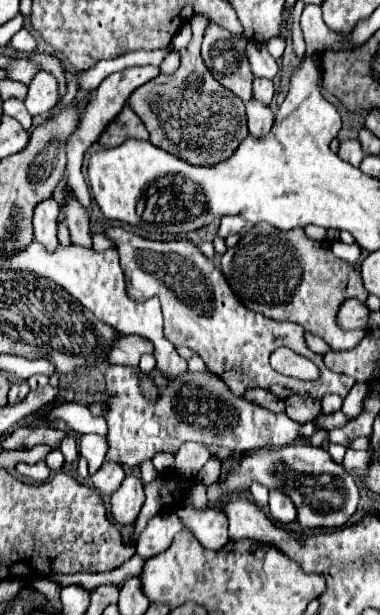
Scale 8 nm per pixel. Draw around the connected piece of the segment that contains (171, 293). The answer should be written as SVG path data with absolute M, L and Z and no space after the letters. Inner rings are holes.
M107 229L105 235L117 245L121 255L129 297L139 303L157 297L163 311L165 337L173 345L185 345L195 351L209 371L221 377L235 395L243 395L247 389L267 389L279 399L291 395L321 399L327 393L347 397L349 389L357 383L353 377L329 371L323 363L323 355L307 349L301 325L271 321L243 307L221 269L191 241L149 241L125 229ZM281 345L311 359L321 369L321 377L317 381L299 381L275 373L269 365L269 357Z

